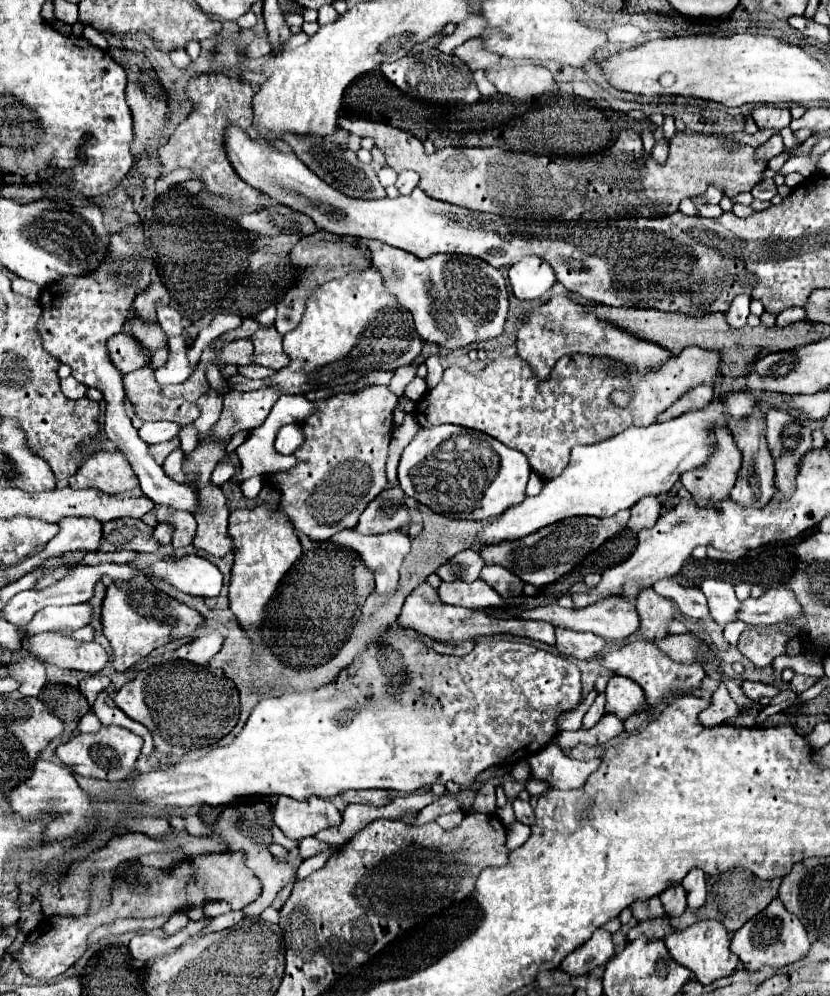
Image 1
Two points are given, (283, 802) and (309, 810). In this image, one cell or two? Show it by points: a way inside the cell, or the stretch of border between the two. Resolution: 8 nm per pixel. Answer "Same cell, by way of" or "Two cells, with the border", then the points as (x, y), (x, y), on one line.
Same cell, by way of (296, 807)

